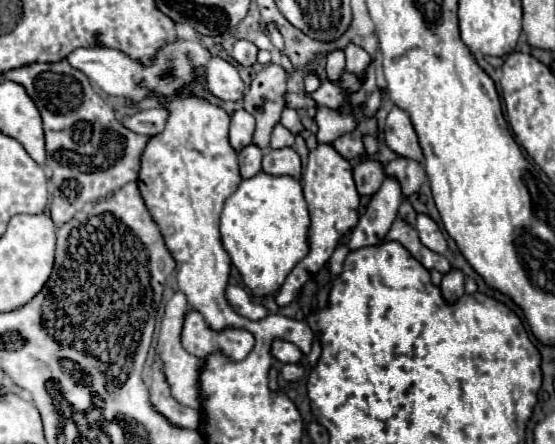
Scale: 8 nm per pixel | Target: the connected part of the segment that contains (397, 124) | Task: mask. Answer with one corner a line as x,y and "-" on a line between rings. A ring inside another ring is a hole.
394,107
388,113
386,127
384,127
384,141
386,141
386,145
390,145
390,149
396,155
406,157
406,159
414,159
418,163
424,161
422,147
418,143
418,135
414,131
414,125
412,125
408,113
402,111
400,107
-
388,139
390,139
390,143
388,143

